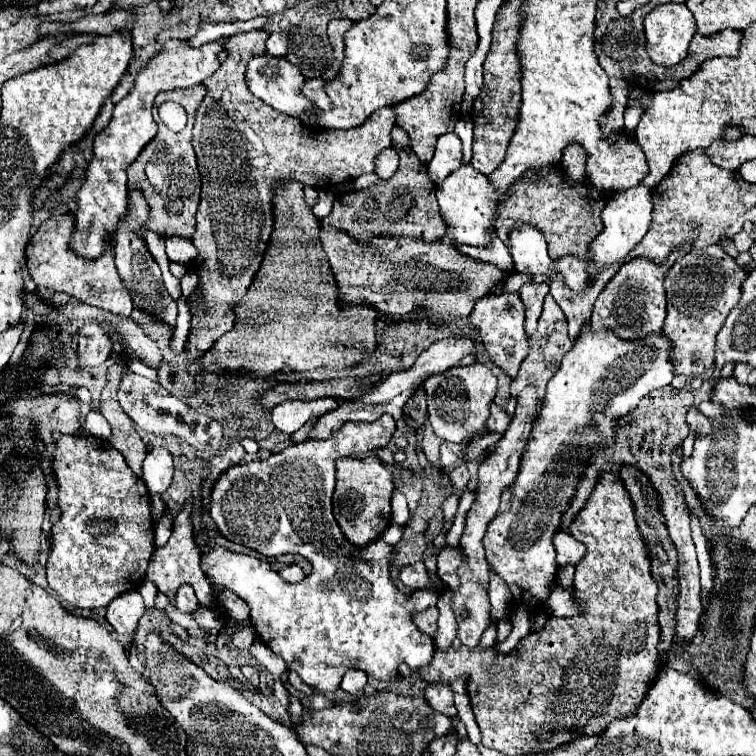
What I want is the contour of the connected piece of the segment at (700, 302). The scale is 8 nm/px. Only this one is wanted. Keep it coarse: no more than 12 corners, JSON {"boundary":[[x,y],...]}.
{"boundary":[[721,246],[667,270],[675,374],[713,366],[713,344],[747,270]]}

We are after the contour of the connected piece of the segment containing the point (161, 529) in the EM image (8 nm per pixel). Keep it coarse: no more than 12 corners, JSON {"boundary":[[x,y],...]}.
{"boundary":[[165,516],[155,526],[155,544],[165,546],[171,536],[171,518]]}

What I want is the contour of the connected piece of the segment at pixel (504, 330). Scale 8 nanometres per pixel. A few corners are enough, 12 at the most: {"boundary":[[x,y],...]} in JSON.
{"boundary":[[519,293],[485,296],[469,324],[517,378],[529,354]]}

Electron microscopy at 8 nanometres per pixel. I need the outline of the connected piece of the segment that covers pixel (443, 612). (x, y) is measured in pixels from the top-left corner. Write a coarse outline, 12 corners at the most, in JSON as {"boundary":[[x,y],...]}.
{"boundary":[[449,590],[441,592],[435,646],[449,648],[457,636]]}

